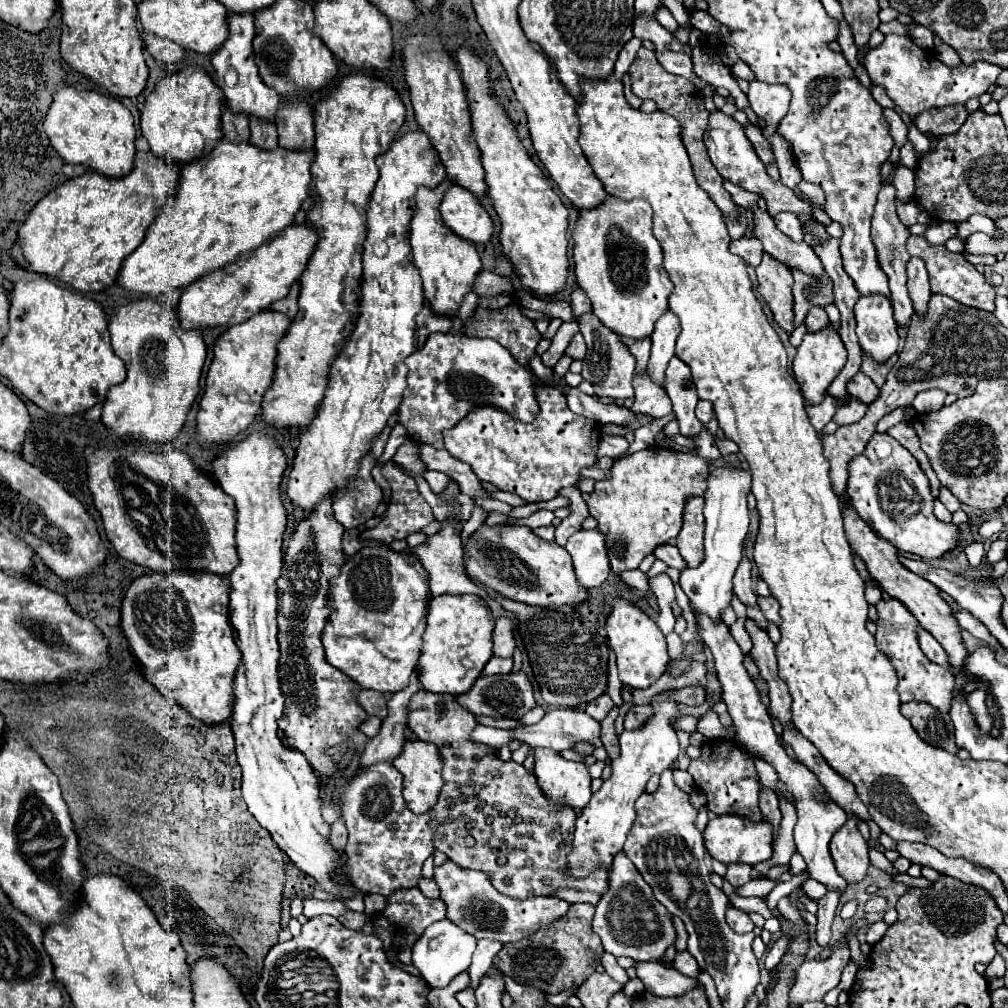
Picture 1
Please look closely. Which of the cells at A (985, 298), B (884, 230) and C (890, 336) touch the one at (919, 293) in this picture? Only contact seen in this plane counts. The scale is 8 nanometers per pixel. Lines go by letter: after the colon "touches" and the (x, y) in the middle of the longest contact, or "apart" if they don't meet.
A: touches (926, 270)
B: touches (906, 285)
C: apart

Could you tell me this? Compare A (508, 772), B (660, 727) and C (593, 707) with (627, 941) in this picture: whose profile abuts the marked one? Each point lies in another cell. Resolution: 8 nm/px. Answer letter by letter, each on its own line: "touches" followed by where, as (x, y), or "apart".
A: touches (609, 884)
B: touches (612, 859)
C: apart

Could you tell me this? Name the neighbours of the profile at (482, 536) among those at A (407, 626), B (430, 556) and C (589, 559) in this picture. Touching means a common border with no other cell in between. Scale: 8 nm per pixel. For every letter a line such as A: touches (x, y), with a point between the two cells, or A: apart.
A: apart
B: touches (467, 575)
C: touches (573, 570)

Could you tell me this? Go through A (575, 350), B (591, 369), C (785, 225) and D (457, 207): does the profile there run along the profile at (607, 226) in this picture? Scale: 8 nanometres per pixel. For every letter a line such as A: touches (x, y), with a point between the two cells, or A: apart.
A: apart
B: touches (606, 325)
C: apart
D: apart

